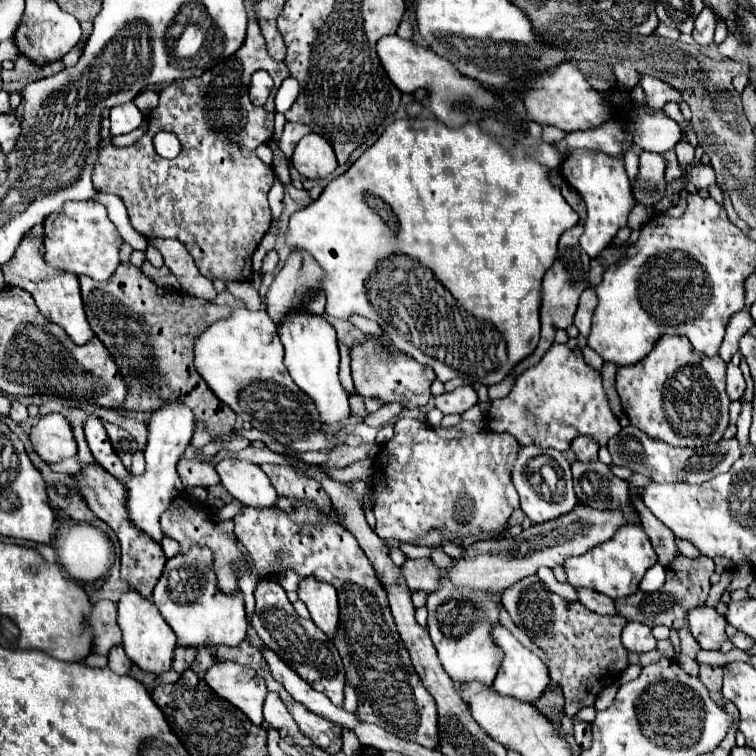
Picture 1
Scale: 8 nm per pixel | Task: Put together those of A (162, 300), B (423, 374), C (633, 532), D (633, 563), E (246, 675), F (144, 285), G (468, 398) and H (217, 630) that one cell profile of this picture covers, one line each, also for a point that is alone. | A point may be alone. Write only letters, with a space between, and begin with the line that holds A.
A F
B
C D
E
G
H

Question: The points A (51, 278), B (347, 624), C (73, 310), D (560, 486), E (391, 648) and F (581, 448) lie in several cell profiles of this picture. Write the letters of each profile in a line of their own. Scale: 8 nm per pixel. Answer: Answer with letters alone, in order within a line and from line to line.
A C
B E
D
F

